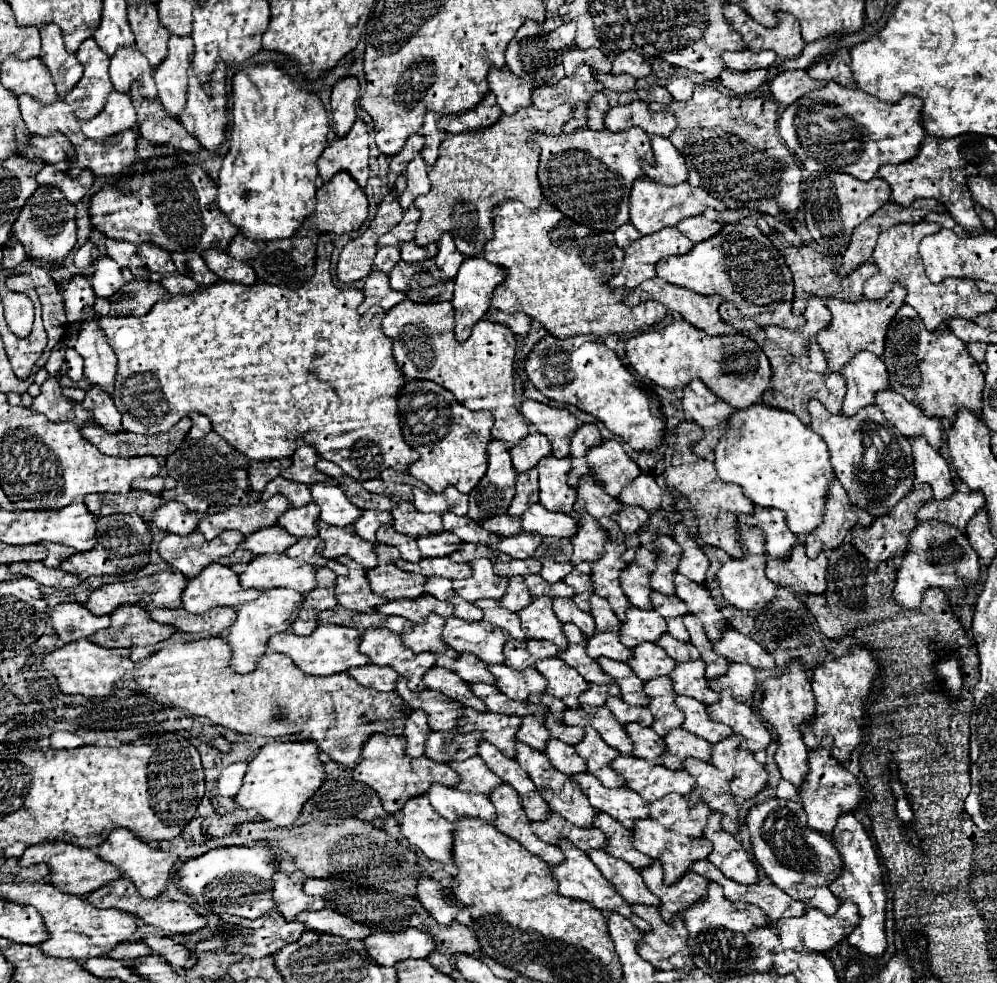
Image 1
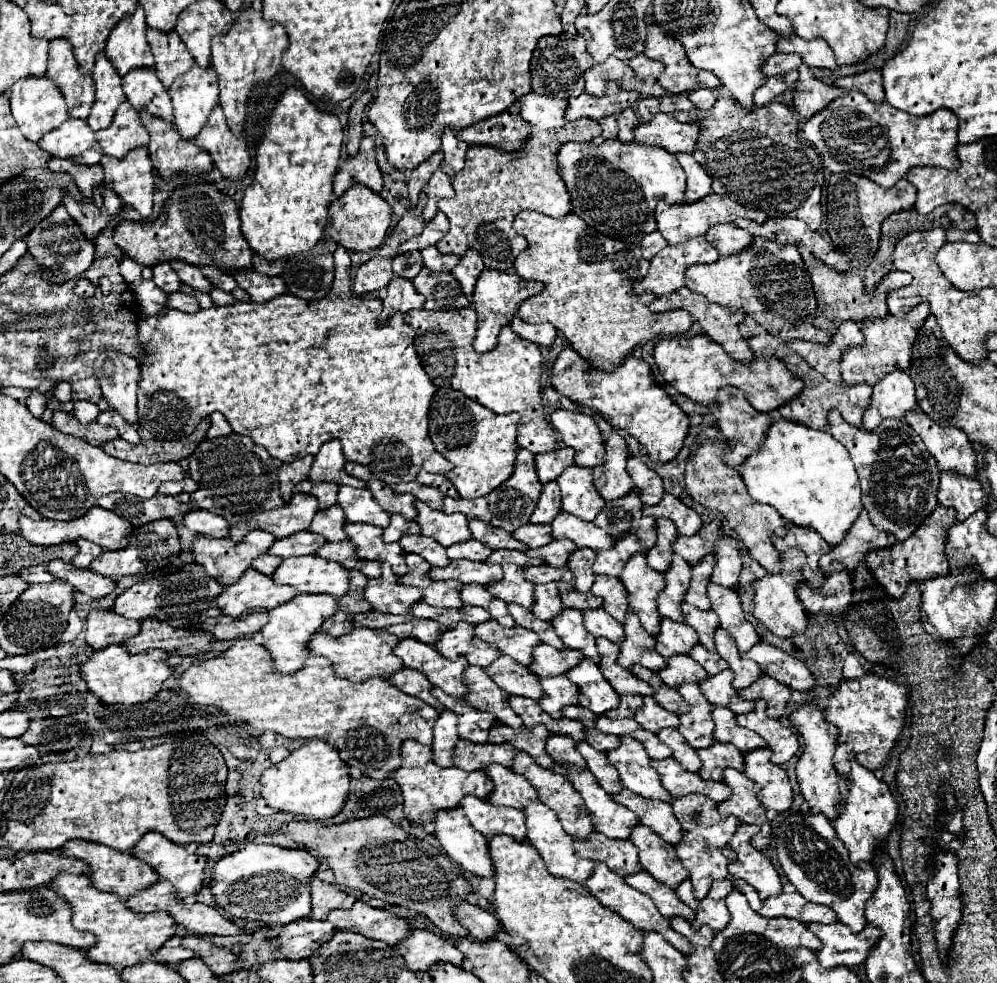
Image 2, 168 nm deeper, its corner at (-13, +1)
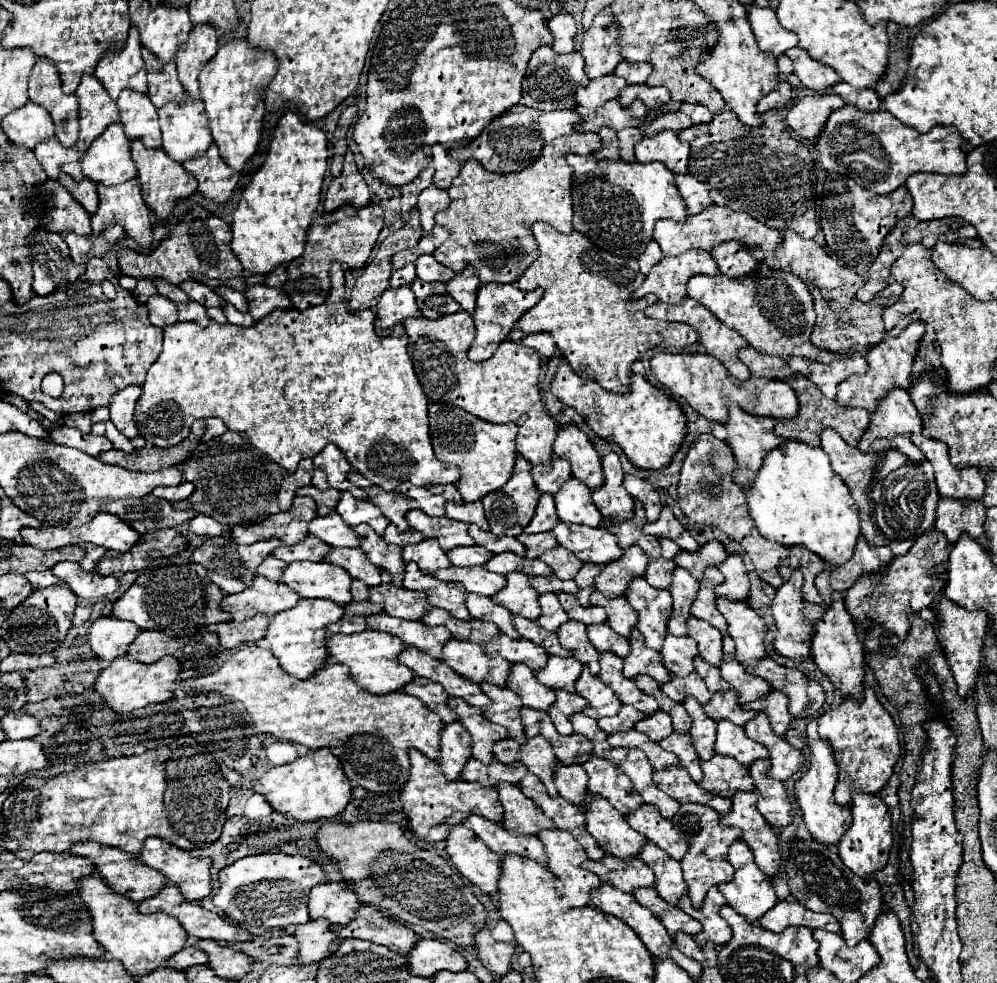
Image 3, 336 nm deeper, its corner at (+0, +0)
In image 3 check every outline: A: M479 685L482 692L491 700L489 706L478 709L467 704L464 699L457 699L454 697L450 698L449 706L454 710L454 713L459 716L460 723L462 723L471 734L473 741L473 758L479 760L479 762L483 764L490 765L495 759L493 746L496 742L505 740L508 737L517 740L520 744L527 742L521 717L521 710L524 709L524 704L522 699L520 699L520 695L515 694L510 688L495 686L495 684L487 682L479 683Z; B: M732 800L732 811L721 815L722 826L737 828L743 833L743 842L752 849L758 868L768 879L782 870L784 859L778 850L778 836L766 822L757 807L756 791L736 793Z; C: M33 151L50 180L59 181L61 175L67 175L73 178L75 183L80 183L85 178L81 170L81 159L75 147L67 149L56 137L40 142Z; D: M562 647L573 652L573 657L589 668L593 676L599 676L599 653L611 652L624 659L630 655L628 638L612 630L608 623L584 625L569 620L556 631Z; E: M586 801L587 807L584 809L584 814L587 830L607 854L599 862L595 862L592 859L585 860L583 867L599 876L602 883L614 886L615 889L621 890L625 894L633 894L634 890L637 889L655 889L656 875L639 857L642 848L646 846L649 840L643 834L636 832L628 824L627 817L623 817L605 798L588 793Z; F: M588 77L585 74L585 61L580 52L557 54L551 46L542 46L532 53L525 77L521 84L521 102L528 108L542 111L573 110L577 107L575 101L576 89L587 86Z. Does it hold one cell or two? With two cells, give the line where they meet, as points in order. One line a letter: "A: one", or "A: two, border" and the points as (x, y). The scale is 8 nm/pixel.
A: two, border (483, 709), (482, 713), (488, 719), (500, 723), (507, 730), (509, 736)
B: one
C: one
D: two, border (587, 625), (587, 637), (599, 652)
E: two, border (607, 854), (610, 853), (625, 861), (638, 857)
F: one

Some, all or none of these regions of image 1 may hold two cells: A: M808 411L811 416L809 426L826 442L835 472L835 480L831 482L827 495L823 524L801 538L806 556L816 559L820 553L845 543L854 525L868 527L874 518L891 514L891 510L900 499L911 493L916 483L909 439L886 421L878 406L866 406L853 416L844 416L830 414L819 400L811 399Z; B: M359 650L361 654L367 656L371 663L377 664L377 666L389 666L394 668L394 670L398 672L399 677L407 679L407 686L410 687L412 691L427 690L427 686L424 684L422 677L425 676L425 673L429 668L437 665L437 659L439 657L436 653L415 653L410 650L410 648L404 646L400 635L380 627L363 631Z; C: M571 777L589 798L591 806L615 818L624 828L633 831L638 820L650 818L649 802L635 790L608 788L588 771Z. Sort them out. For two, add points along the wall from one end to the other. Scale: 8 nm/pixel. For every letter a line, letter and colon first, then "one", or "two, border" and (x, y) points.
A: two, border (835, 479), (843, 487), (847, 497), (873, 518)
B: one
C: one

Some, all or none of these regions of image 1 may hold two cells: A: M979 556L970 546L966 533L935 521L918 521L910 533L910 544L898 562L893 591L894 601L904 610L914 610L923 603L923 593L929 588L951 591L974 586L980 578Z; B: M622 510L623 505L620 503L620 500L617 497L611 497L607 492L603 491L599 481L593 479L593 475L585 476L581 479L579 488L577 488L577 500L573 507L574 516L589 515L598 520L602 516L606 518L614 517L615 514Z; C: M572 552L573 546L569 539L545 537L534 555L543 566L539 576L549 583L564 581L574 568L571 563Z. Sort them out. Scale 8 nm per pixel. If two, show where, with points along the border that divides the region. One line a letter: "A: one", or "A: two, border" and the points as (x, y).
A: one
B: one
C: one

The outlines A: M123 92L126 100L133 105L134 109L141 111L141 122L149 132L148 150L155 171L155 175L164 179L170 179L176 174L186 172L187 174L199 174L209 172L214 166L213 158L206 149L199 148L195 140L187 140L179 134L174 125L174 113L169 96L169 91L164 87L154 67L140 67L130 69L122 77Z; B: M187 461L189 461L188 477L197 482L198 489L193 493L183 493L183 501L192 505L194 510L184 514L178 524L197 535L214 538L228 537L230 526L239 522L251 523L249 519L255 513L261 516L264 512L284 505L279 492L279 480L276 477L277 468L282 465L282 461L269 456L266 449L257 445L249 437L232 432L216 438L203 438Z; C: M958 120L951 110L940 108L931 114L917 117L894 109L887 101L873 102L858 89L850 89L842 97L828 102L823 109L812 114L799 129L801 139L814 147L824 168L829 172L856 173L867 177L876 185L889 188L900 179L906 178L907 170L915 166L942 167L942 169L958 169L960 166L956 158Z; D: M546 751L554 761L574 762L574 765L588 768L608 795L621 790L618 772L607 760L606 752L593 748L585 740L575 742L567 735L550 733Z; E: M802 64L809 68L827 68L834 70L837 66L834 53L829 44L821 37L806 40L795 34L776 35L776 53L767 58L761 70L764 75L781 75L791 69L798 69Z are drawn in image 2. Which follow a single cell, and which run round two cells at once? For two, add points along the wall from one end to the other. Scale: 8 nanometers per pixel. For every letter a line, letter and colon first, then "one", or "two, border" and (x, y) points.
A: two, border (140, 110), (145, 107), (155, 116), (173, 122)
B: two, border (194, 509), (202, 508), (215, 512), (229, 526)
C: one
D: two, border (576, 742), (575, 749), (582, 757), (586, 767)
E: two, border (776, 52), (796, 53), (802, 63)

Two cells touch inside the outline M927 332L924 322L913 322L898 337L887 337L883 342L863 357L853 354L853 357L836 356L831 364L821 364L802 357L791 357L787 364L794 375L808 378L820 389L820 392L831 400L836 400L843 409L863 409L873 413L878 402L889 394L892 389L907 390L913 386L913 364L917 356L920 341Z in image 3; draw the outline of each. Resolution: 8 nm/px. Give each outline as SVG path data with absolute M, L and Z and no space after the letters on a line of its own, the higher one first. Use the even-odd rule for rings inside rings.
M913 322L898 337L887 337L883 342L866 354L869 370L862 375L848 378L838 386L836 402L843 409L863 409L873 413L878 407L878 402L889 394L892 389L907 390L913 386L913 364L917 356L920 341L927 332L924 322Z
M853 354L853 357L836 356L831 364L821 364L802 357L791 357L787 364L794 375L808 378L820 389L826 398L836 399L838 386L848 378L868 372L866 357Z

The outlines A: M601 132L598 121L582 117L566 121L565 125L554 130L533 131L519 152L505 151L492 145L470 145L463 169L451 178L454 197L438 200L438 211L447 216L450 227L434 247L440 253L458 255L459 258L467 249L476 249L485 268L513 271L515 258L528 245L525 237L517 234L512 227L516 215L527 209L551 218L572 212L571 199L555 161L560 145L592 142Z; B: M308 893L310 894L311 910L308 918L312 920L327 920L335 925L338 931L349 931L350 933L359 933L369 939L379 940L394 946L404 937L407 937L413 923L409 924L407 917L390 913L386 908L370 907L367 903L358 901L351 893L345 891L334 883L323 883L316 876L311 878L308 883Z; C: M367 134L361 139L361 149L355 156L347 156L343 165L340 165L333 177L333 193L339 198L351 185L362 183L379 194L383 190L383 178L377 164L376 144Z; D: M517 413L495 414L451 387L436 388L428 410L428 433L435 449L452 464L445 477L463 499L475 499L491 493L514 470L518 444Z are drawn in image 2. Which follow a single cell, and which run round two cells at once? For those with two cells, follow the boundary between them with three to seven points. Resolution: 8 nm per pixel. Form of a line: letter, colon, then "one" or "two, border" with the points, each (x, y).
A: one
B: two, border (357, 899), (349, 908), (333, 908), (326, 915), (326, 919)
C: one
D: one

